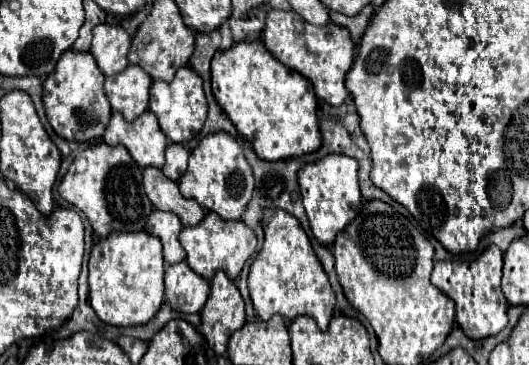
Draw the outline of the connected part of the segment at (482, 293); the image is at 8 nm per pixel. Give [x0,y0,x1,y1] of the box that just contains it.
[432,245,508,339]

